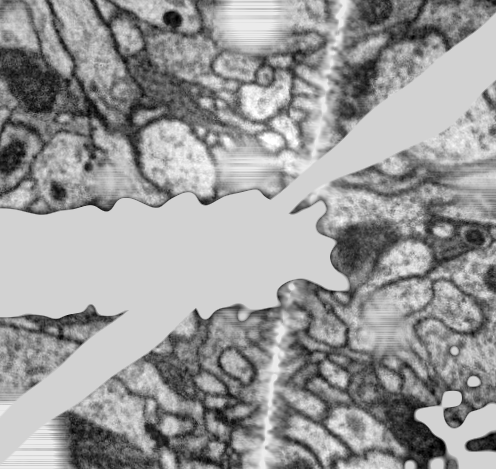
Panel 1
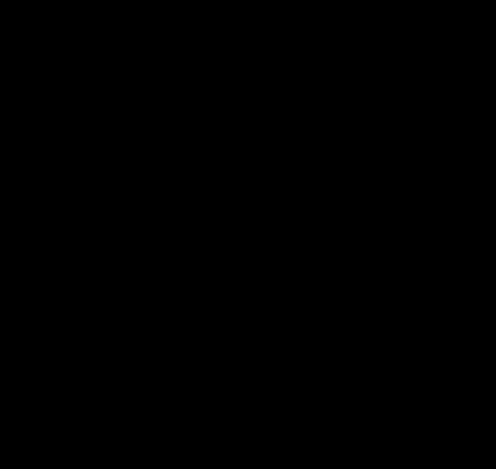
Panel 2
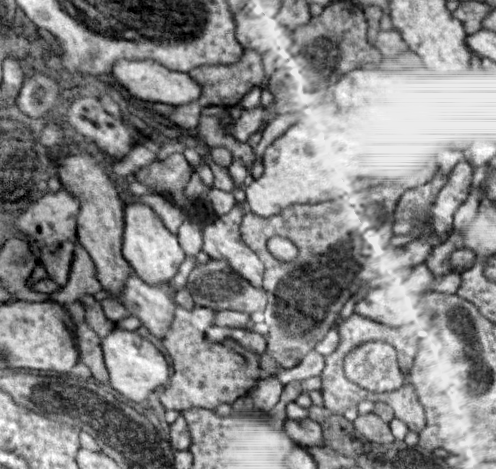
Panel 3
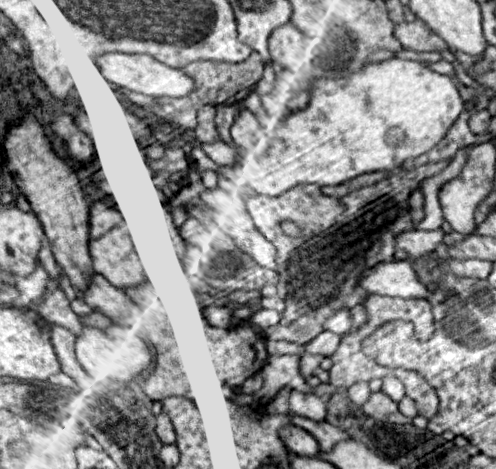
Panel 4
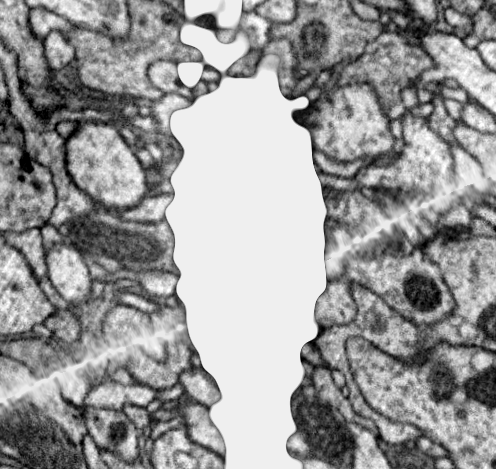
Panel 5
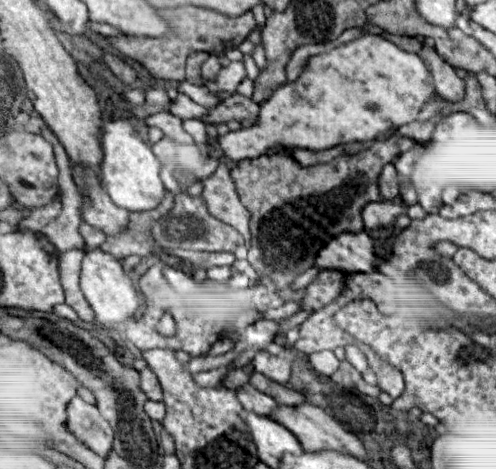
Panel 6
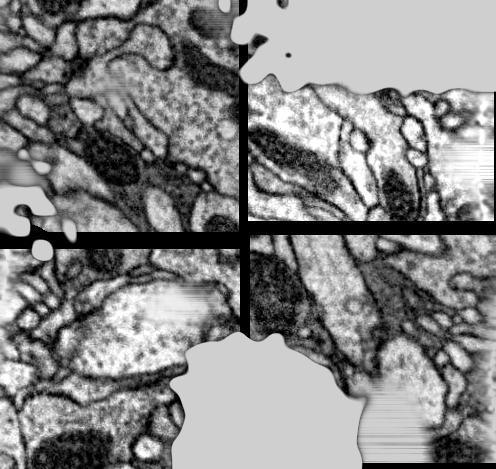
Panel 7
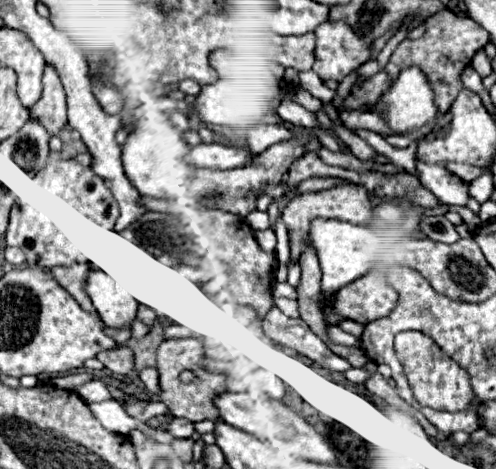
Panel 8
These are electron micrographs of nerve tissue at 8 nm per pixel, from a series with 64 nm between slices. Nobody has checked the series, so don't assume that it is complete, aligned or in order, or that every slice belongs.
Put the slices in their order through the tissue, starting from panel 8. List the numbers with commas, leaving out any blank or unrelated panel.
8, 5, 1, 7, 6, 4, 3

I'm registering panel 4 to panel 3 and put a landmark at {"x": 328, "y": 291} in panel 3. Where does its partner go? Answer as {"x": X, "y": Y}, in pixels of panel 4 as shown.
{"x": 342, "y": 268}

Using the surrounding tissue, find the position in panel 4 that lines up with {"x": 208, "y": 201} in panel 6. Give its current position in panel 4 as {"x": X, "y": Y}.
{"x": 232, "y": 236}

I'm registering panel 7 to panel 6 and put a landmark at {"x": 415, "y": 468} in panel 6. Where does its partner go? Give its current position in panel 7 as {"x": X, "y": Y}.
{"x": 172, "y": 221}

